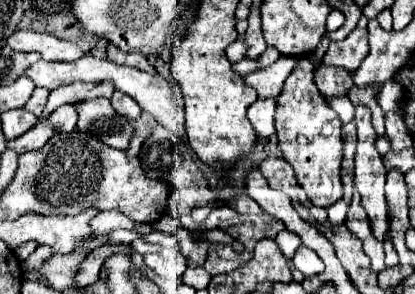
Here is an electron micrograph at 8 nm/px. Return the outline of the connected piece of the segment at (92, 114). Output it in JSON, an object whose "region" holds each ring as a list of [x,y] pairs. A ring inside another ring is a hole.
{"region":[[[105,97],[87,99],[81,103],[75,103],[73,107],[79,115],[79,119],[77,119],[79,131],[91,133],[91,137],[95,137],[115,149],[125,149],[129,145],[133,127],[129,123],[129,119],[115,113],[109,99],[105,99]]]}

